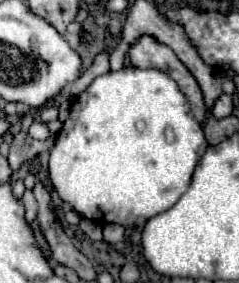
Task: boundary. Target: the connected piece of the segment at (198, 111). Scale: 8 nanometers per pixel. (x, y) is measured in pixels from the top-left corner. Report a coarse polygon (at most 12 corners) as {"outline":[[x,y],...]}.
{"outline":[[145,35],[129,49],[131,65],[159,69],[179,85],[195,119],[207,119],[195,77],[169,47]]}

